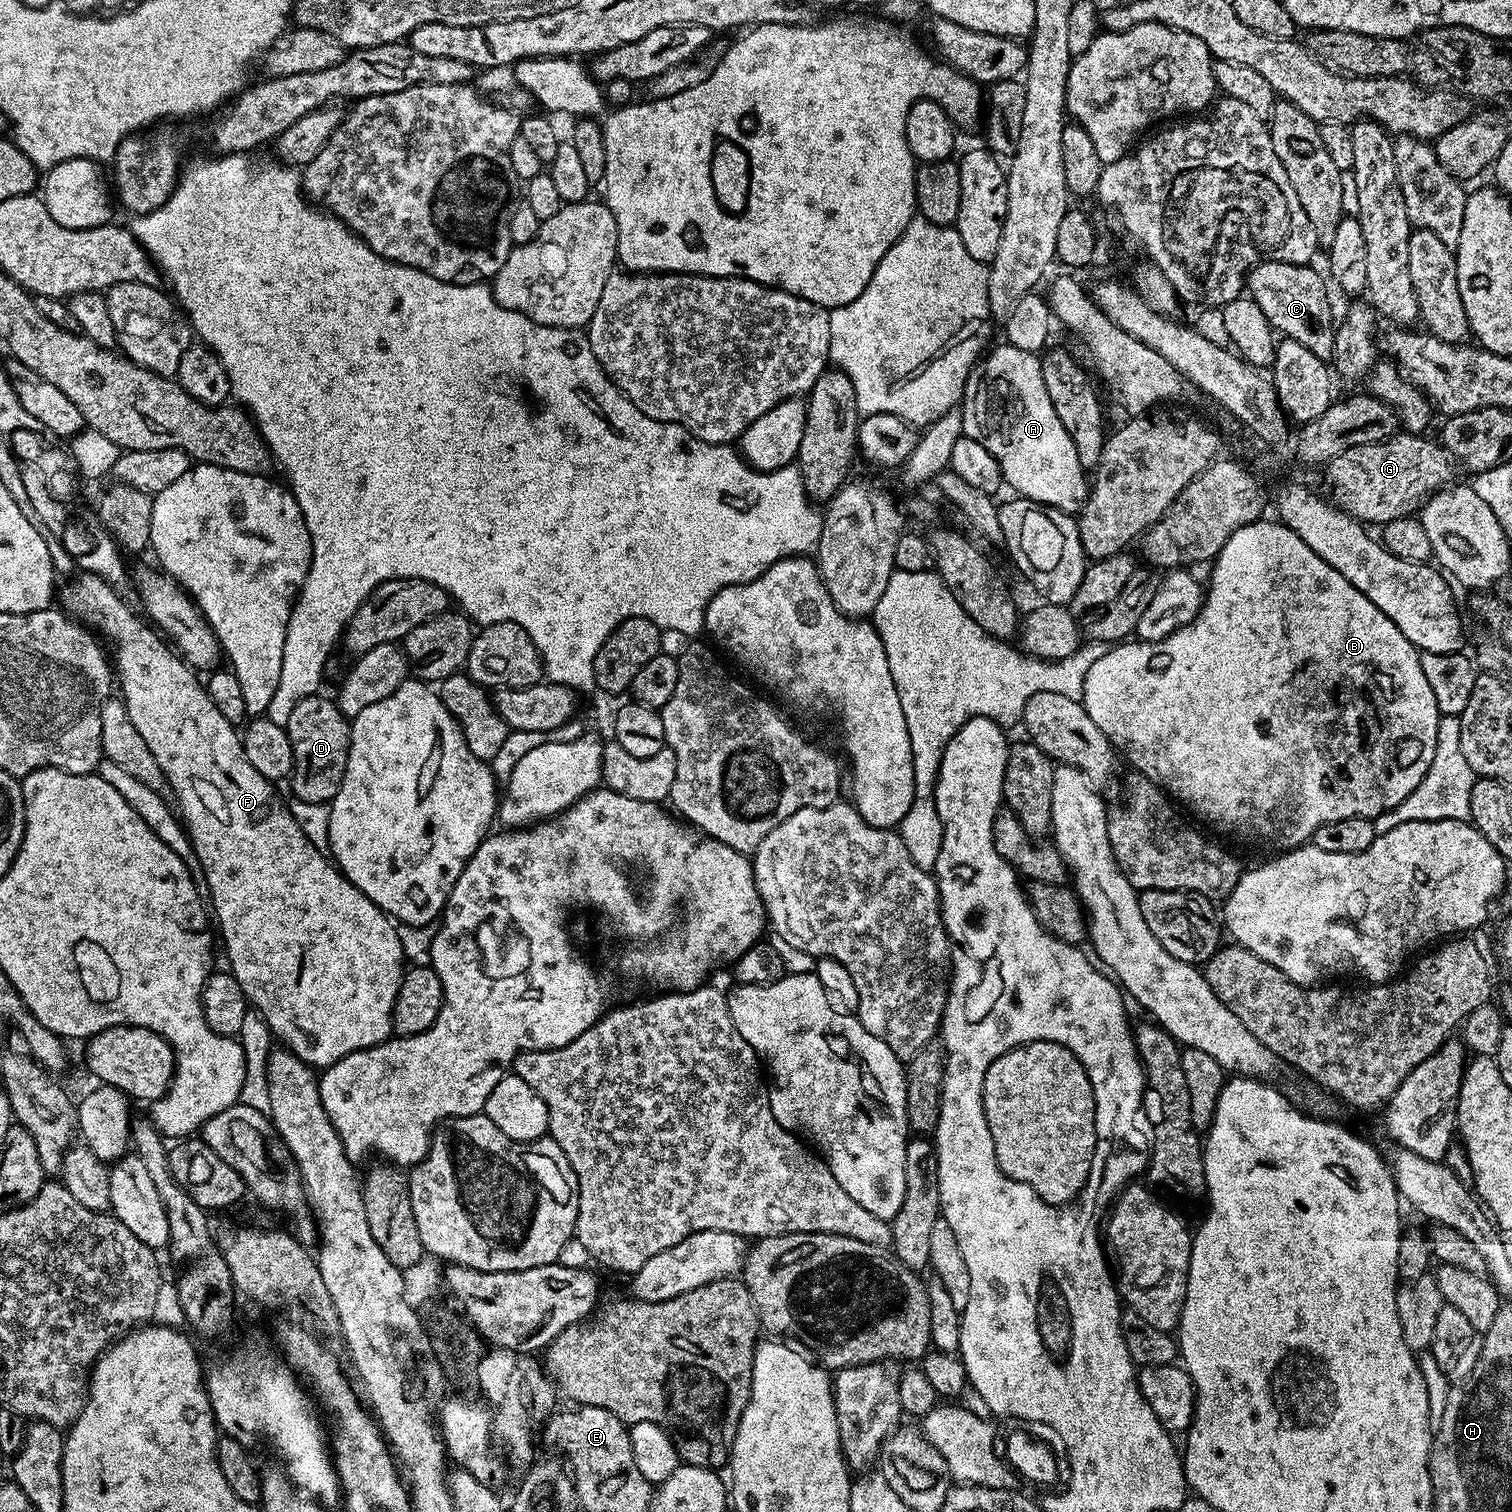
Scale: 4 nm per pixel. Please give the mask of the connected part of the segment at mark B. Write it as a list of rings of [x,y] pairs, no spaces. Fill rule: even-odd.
[[[1261,518],[1252,524],[1243,524],[1238,530],[1234,530],[1234,534],[1230,534],[1226,546],[1222,546],[1222,550],[1216,555],[1215,561],[1211,565],[1211,568],[1213,567],[1212,577],[1209,578],[1208,584],[1206,580],[1204,604],[1200,608],[1200,613],[1186,626],[1182,626],[1174,634],[1161,640],[1132,638],[1105,650],[1102,658],[1098,658],[1098,662],[1094,662],[1094,666],[1090,666],[1090,674],[1086,674],[1082,703],[1086,714],[1090,714],[1090,718],[1094,718],[1094,726],[1098,726],[1098,730],[1102,730],[1102,734],[1106,734],[1106,738],[1112,743],[1113,748],[1122,753],[1123,759],[1125,756],[1136,767],[1133,769],[1139,775],[1152,780],[1159,788],[1164,789],[1173,801],[1179,802],[1181,805],[1184,803],[1197,816],[1197,818],[1195,817],[1197,821],[1205,820],[1206,823],[1213,824],[1214,827],[1221,828],[1224,832],[1249,832],[1250,835],[1257,836],[1258,839],[1265,840],[1268,844],[1273,844],[1276,850],[1287,850],[1311,841],[1318,826],[1322,826],[1326,822],[1338,822],[1342,818],[1358,818],[1359,816],[1375,818],[1382,815],[1383,812],[1388,812],[1394,806],[1398,806],[1398,802],[1405,800],[1416,789],[1418,782],[1422,782],[1426,770],[1430,770],[1430,762],[1434,762],[1441,712],[1436,705],[1434,693],[1430,690],[1430,685],[1426,682],[1426,677],[1422,672],[1422,665],[1419,662],[1420,652],[1405,638],[1402,630],[1398,630],[1398,626],[1394,626],[1394,622],[1390,622],[1390,618],[1386,618],[1386,614],[1382,614],[1382,610],[1378,610],[1378,606],[1374,606],[1374,602],[1370,602],[1370,598],[1366,598],[1366,594],[1362,594],[1357,588],[1350,586],[1350,582],[1346,582],[1346,578],[1342,578],[1342,574],[1338,574],[1338,570],[1334,570],[1326,562],[1322,562],[1322,558],[1318,558],[1318,554],[1314,554],[1314,550],[1310,550],[1310,546],[1306,546],[1306,542],[1302,542],[1302,538],[1298,538],[1298,534],[1294,534],[1294,530],[1290,530],[1285,524],[1279,523],[1275,519],[1272,519],[1273,521],[1268,519]]]

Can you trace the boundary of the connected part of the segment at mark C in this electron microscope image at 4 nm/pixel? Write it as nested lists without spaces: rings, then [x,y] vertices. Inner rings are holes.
[[[1264,260],[1249,271],[1246,277],[1246,292],[1256,303],[1258,310],[1262,310],[1269,326],[1281,337],[1302,342],[1306,350],[1318,354],[1318,358],[1326,362],[1333,359],[1332,304],[1328,301],[1328,288],[1324,285],[1323,278],[1312,266]]]

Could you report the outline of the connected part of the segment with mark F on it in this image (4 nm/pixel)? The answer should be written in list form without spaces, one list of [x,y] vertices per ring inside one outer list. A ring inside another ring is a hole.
[[[90,572],[78,576],[77,580],[70,581],[61,592],[59,589],[58,600],[64,603],[61,604],[63,611],[67,612],[69,616],[79,620],[89,629],[95,630],[105,641],[108,639],[112,643],[110,656],[114,661],[114,676],[118,681],[119,695],[130,714],[130,722],[134,722],[138,734],[142,734],[146,746],[150,746],[150,754],[154,754],[154,762],[158,762],[158,766],[162,766],[162,774],[172,788],[174,804],[175,800],[177,804],[175,807],[182,817],[188,839],[192,842],[192,849],[196,851],[196,857],[208,883],[207,899],[210,901],[210,908],[214,913],[214,924],[218,929],[219,939],[220,936],[224,939],[224,952],[228,955],[229,964],[227,967],[238,982],[238,986],[242,986],[242,994],[246,994],[249,1005],[259,1012],[261,1018],[268,1024],[273,1037],[283,1047],[294,1053],[303,1064],[311,1064],[316,1070],[330,1067],[334,1062],[346,1058],[346,1054],[354,1054],[363,1048],[372,1048],[375,1044],[381,1044],[383,1040],[389,1039],[393,1035],[394,998],[398,998],[398,986],[406,971],[404,944],[400,941],[399,934],[396,933],[397,925],[392,917],[387,916],[377,904],[370,902],[370,898],[366,898],[366,894],[362,894],[362,890],[358,890],[358,886],[351,884],[325,853],[320,852],[311,844],[306,834],[302,832],[301,826],[298,826],[298,822],[292,817],[289,805],[284,800],[280,801],[280,796],[276,793],[277,785],[273,781],[262,778],[262,774],[258,774],[258,770],[254,770],[254,766],[250,766],[244,753],[244,742],[237,725],[226,722],[226,718],[222,718],[218,706],[214,706],[214,702],[210,702],[207,687],[202,683],[202,680],[196,677],[199,675],[180,659],[169,643],[149,623],[143,619],[140,621],[136,617],[138,615],[137,609],[130,607],[126,601],[123,601],[102,577]]]

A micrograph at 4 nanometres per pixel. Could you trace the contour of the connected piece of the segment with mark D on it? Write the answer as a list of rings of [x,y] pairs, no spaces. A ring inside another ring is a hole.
[[[324,694],[307,696],[294,706],[286,725],[290,746],[294,746],[294,766],[290,777],[291,795],[297,800],[308,803],[328,804],[338,794],[342,786],[342,778],[346,774],[346,758],[350,750],[350,720],[340,713],[335,699],[324,697]]]

